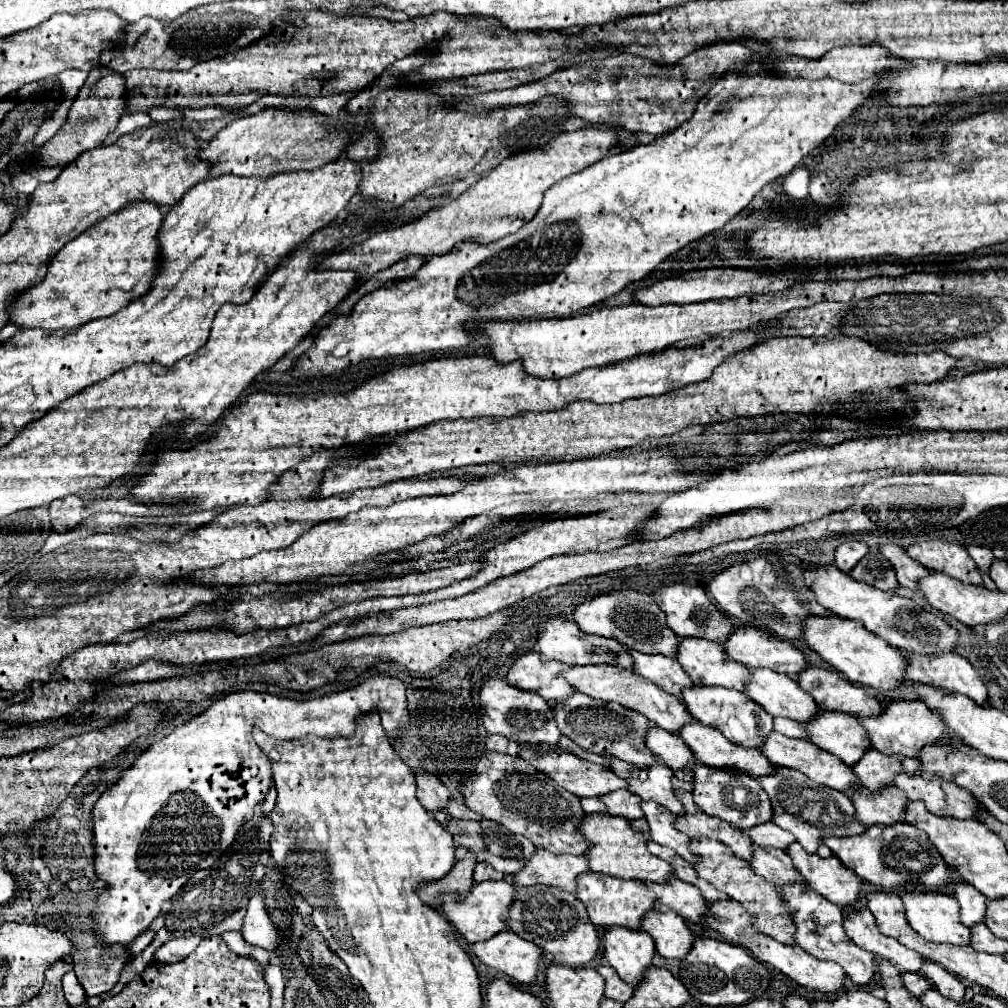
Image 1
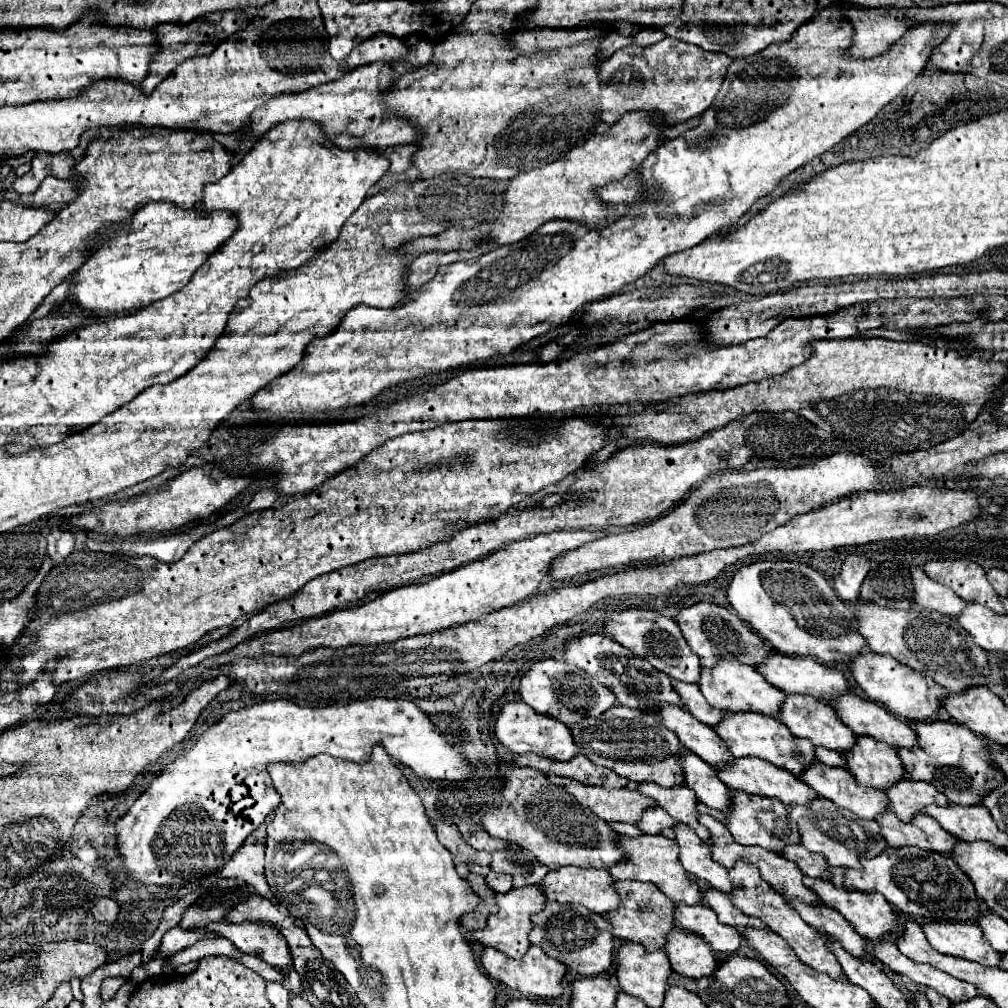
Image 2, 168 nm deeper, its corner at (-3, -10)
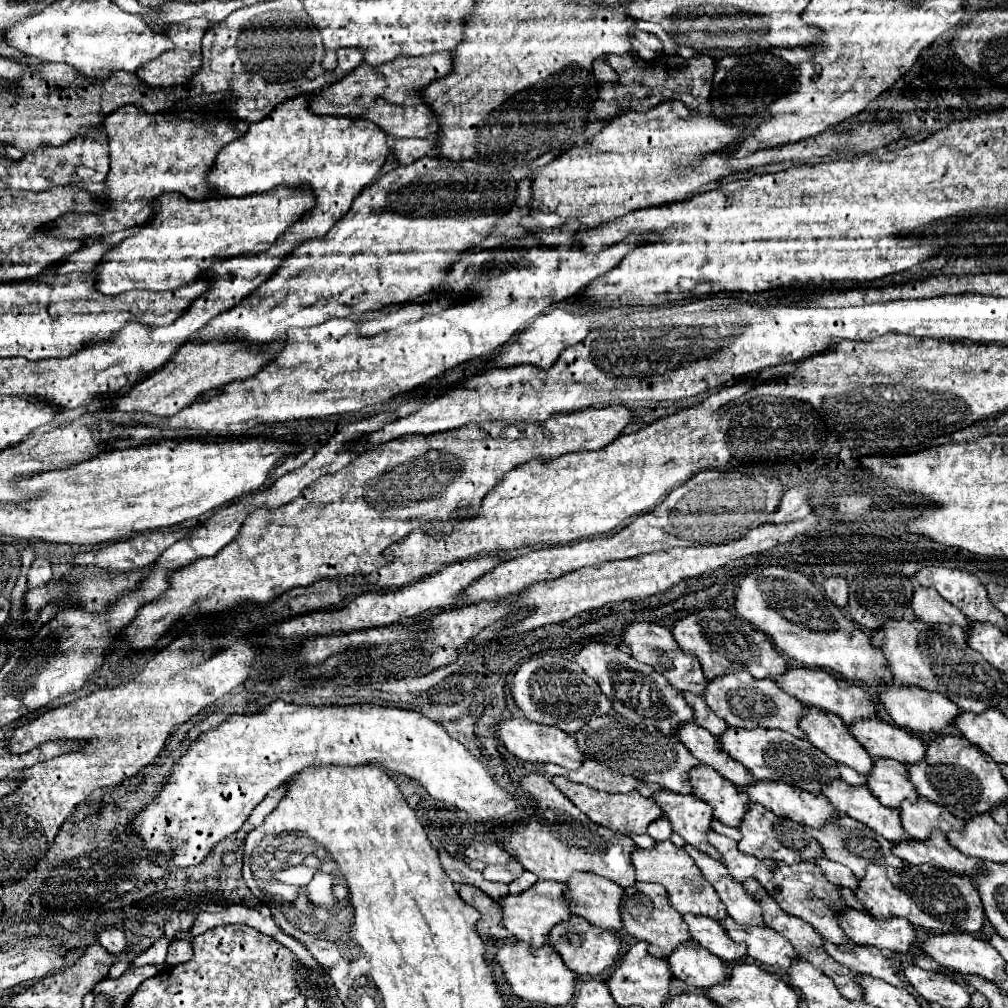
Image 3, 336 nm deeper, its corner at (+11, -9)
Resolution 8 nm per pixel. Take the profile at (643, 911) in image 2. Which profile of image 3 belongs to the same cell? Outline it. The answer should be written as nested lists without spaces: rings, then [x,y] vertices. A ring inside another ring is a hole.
[[[637,882],[631,888],[631,896],[625,896],[621,904],[621,918],[625,922],[625,932],[637,940],[649,942],[649,954],[657,958],[669,958],[669,954],[691,940],[689,928],[683,920],[683,916],[669,904],[667,890],[661,884],[647,884]]]

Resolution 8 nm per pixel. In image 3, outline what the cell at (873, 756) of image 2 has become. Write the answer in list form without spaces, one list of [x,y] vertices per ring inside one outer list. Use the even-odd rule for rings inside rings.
[[[877,760],[873,774],[869,774],[867,780],[875,798],[889,808],[897,810],[903,800],[915,802],[919,798],[915,786],[909,780],[909,772],[901,762]]]

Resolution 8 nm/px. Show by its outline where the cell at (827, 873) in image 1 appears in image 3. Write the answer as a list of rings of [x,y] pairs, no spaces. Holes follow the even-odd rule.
[[[849,908],[849,918],[841,922],[841,928],[855,944],[875,946],[897,954],[909,954],[917,940],[917,930],[907,920],[891,918],[889,922],[875,920],[871,914]]]

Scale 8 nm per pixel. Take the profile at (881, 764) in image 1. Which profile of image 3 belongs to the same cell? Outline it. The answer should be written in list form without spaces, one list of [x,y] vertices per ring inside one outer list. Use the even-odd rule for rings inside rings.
[[[919,798],[917,802],[903,802],[901,808],[901,822],[905,830],[915,838],[915,840],[927,840],[931,832],[941,830],[941,832],[951,832],[951,830],[963,830],[965,820],[955,818],[947,810],[941,810],[941,806]]]

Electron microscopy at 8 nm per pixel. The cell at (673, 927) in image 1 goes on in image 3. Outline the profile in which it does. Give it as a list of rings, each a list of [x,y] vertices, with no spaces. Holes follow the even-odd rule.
[[[691,942],[673,950],[669,964],[675,978],[703,990],[709,990],[715,984],[725,984],[731,978],[729,968],[721,958]]]

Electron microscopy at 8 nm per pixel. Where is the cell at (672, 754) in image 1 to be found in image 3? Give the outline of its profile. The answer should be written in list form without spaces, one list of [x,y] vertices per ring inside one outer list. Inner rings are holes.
[[[697,766],[689,774],[693,794],[713,806],[715,818],[727,826],[739,826],[747,808],[747,794],[733,782],[725,780],[711,766]]]

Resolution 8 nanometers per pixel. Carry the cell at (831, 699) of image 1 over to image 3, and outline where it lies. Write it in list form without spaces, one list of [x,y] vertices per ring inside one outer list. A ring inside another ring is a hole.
[[[885,720],[857,722],[857,726],[849,726],[849,730],[875,760],[891,758],[901,764],[913,764],[925,758],[925,744],[919,736]]]

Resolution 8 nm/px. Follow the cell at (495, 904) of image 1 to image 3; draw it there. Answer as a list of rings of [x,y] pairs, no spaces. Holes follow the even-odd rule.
[[[539,880],[533,888],[513,896],[505,896],[499,904],[503,908],[503,924],[505,928],[523,942],[529,942],[531,946],[543,946],[547,942],[547,936],[551,932],[551,928],[557,922],[565,922],[573,912],[571,912],[571,904],[565,898],[567,886],[561,886],[559,882],[549,882],[549,880]]]

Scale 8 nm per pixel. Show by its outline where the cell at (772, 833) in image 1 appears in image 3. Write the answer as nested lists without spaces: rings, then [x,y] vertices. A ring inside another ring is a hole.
[[[819,858],[815,864],[825,870],[825,876],[829,876],[829,882],[837,882],[837,886],[845,886],[851,890],[859,888],[859,880],[855,878],[855,874],[847,866],[827,860],[827,858]]]

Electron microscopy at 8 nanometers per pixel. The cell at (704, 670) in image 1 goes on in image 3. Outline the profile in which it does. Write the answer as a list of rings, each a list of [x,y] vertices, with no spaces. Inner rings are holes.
[[[745,672],[725,674],[707,682],[705,700],[709,708],[723,718],[729,726],[735,728],[777,728],[783,732],[793,734],[795,738],[807,738],[805,732],[799,728],[799,720],[807,714],[807,708],[791,694],[783,692],[773,680],[755,680],[749,678]]]

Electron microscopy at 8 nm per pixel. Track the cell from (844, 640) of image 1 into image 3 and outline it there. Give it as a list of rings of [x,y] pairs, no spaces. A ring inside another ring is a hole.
[[[883,686],[883,694],[879,696],[879,702],[883,704],[885,712],[893,718],[893,722],[901,728],[911,730],[913,734],[919,736],[941,736],[943,730],[947,726],[951,726],[955,722],[955,718],[961,714],[961,710],[957,708],[955,702],[949,702],[949,698],[945,698],[945,694],[937,694],[937,692],[925,692],[925,690],[917,690],[913,686]]]

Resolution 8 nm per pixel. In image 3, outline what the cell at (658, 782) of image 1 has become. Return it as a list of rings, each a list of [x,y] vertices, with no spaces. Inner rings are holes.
[[[661,790],[653,800],[661,810],[665,810],[665,816],[671,820],[673,830],[681,834],[687,844],[695,846],[715,860],[721,860],[721,854],[717,854],[715,846],[711,846],[707,840],[707,832],[711,830],[713,822],[713,808],[707,802],[695,798],[693,794],[683,796],[669,790]]]

